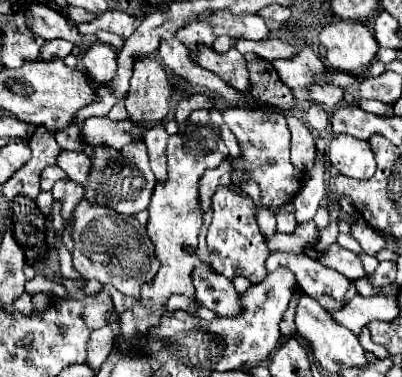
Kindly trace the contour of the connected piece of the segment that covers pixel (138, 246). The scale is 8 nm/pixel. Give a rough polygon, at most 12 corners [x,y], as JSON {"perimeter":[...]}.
{"perimeter":[[80,201],[72,267],[134,297],[156,275],[134,217]]}

